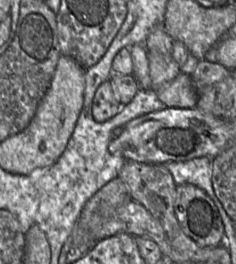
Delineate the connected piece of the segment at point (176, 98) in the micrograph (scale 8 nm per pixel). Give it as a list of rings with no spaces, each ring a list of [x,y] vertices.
[[[181,72],[172,81],[154,91],[169,108],[195,108],[199,98],[191,76]]]

